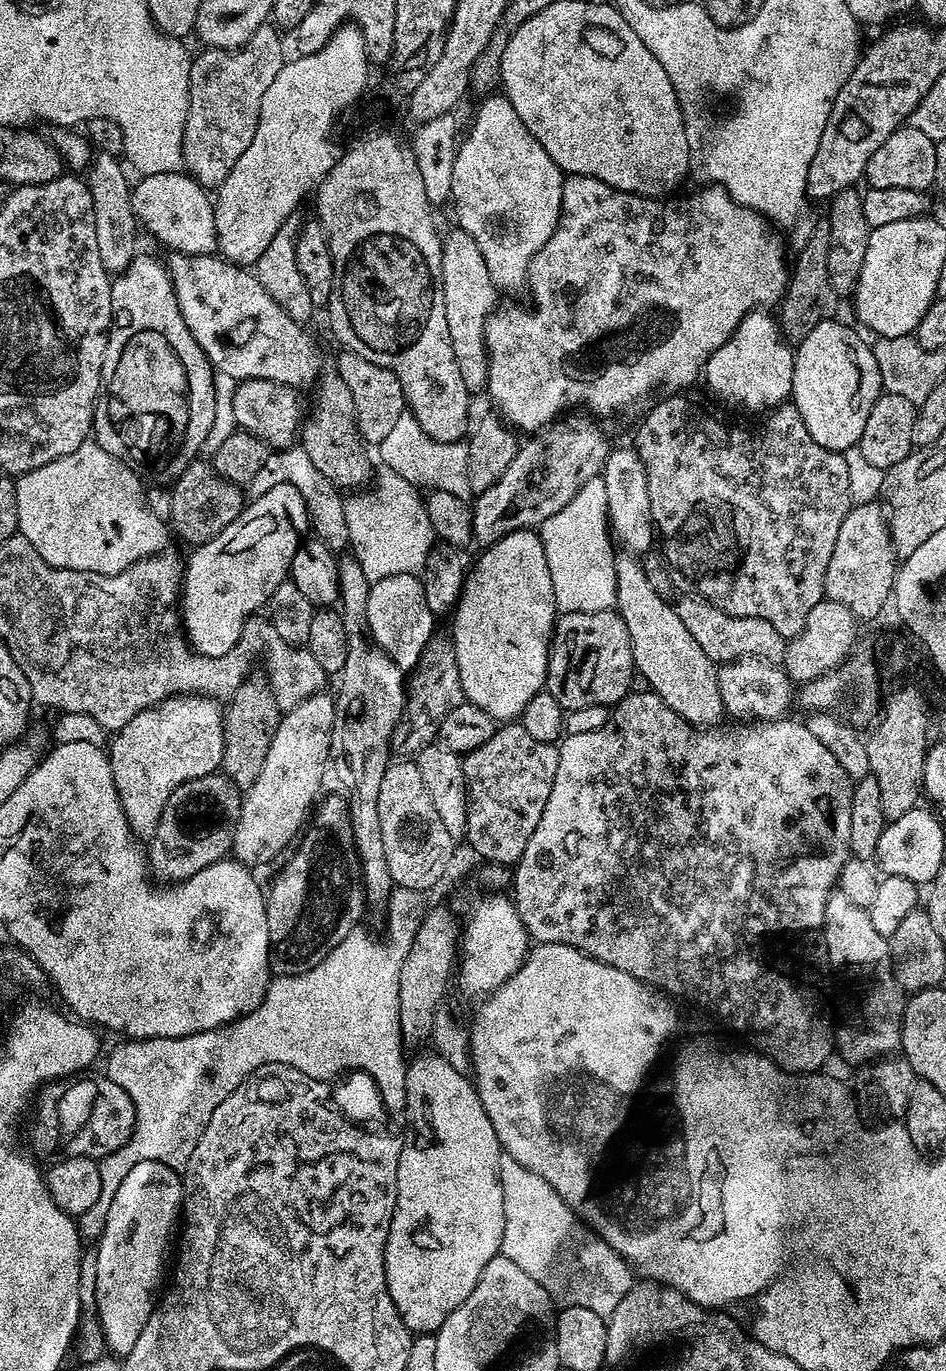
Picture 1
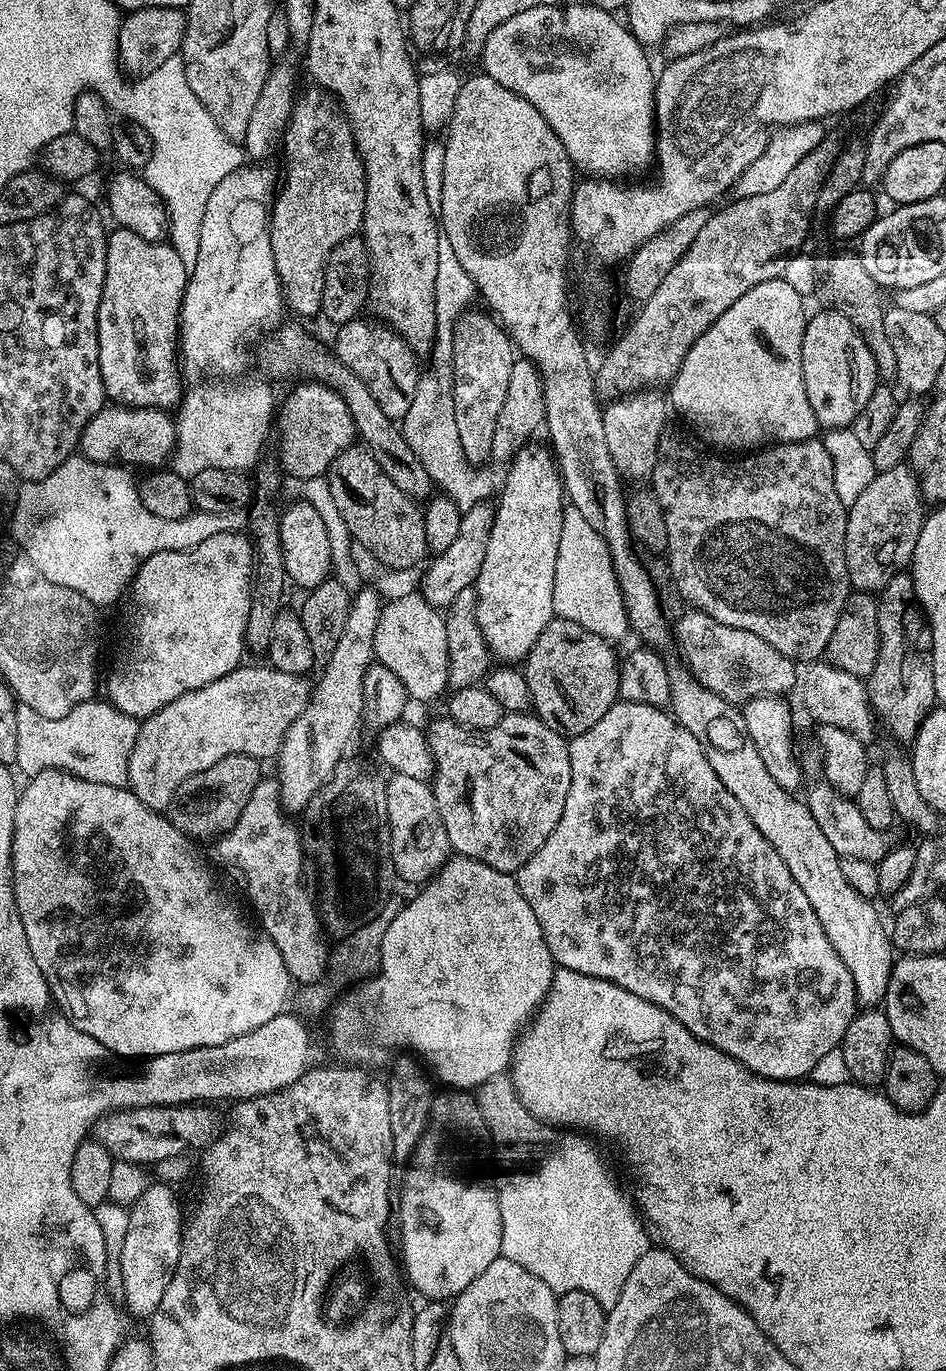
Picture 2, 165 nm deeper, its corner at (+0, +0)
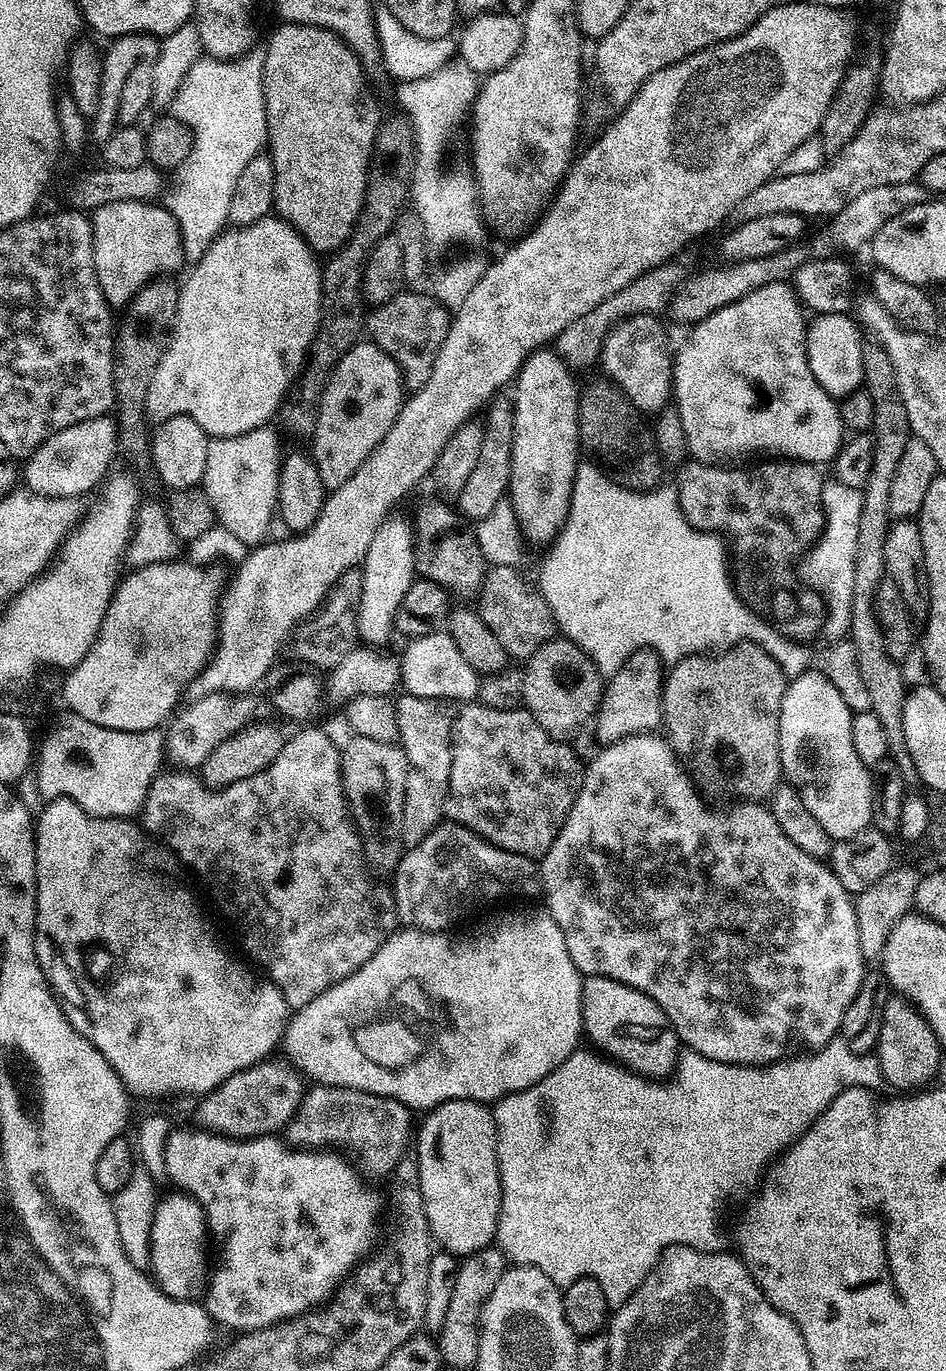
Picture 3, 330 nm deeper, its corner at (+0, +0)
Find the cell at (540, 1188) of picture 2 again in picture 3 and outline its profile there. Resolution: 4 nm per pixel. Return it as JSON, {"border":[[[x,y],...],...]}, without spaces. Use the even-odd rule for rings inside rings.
{"border":[[[843,1038],[832,1040],[824,1048],[817,1048],[811,1054],[801,1054],[793,1056],[786,1060],[777,1060],[774,1064],[765,1064],[763,1066],[749,1066],[747,1064],[723,1064],[717,1060],[706,1058],[702,1054],[691,1050],[684,1050],[676,1057],[676,1066],[672,1069],[670,1075],[661,1082],[656,1078],[640,1076],[637,1072],[631,1072],[630,1069],[623,1067],[615,1062],[610,1062],[609,1057],[601,1054],[596,1050],[577,1050],[574,1054],[570,1054],[570,1058],[566,1058],[566,1062],[562,1062],[562,1066],[558,1066],[558,1070],[554,1070],[550,1074],[546,1074],[546,1078],[542,1078],[542,1082],[538,1082],[534,1086],[530,1086],[521,1092],[515,1092],[509,1096],[503,1096],[502,1099],[495,1101],[494,1107],[491,1109],[492,1117],[496,1123],[496,1161],[500,1167],[500,1217],[496,1223],[495,1243],[501,1252],[504,1253],[505,1261],[511,1262],[513,1265],[528,1264],[531,1268],[542,1270],[542,1274],[546,1274],[546,1278],[553,1280],[557,1286],[567,1286],[572,1284],[578,1278],[583,1276],[592,1276],[598,1282],[598,1286],[602,1286],[602,1294],[606,1294],[606,1302],[609,1309],[615,1310],[620,1305],[625,1304],[627,1300],[638,1290],[638,1286],[642,1286],[642,1282],[654,1270],[654,1266],[660,1260],[661,1254],[666,1249],[675,1244],[681,1244],[687,1248],[696,1248],[700,1252],[719,1252],[725,1247],[724,1244],[724,1207],[728,1204],[728,1199],[736,1200],[743,1192],[751,1193],[753,1189],[761,1183],[762,1177],[767,1173],[770,1165],[785,1150],[792,1147],[797,1140],[803,1136],[806,1129],[812,1125],[830,1106],[830,1102],[834,1102],[834,1098],[838,1098],[838,1094],[842,1094],[847,1088],[866,1088],[876,1090],[881,1087],[882,1077],[880,1074],[880,1063],[876,1061],[875,1055],[872,1054],[854,1054],[854,1050],[850,1050],[850,1046],[846,1046]]]}

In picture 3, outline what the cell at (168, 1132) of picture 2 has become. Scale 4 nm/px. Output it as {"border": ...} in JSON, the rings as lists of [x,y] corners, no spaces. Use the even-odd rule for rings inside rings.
{"border":[[[269,1058],[247,1068],[241,1072],[235,1072],[226,1082],[222,1082],[214,1090],[210,1090],[204,1096],[199,1097],[196,1108],[195,1123],[206,1132],[214,1132],[217,1136],[228,1136],[232,1140],[250,1140],[254,1136],[266,1136],[279,1133],[291,1122],[306,1091],[306,1080],[297,1072],[287,1059]]]}

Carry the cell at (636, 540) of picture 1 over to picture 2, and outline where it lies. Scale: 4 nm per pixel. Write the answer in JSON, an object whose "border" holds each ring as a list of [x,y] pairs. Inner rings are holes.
{"border":[[[641,390],[638,392],[630,392],[619,398],[613,399],[612,404],[603,409],[604,421],[602,427],[606,429],[606,446],[610,446],[610,458],[614,462],[617,472],[621,477],[627,478],[628,476],[632,482],[644,482],[651,477],[654,470],[654,462],[658,454],[658,442],[660,435],[666,430],[664,424],[664,404],[666,408],[666,400],[659,396],[659,391],[656,390]]]}

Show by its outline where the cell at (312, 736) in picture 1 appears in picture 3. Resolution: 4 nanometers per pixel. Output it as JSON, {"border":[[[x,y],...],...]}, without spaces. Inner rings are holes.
{"border":[[[389,515],[382,526],[378,526],[378,534],[374,534],[370,550],[366,550],[362,561],[362,594],[356,615],[356,634],[368,646],[384,646],[394,636],[400,603],[416,576],[412,525],[396,515]]]}

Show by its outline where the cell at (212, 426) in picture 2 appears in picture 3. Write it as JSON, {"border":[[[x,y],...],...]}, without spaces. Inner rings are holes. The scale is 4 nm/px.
{"border":[[[272,426],[255,428],[241,436],[209,439],[206,474],[202,491],[216,515],[216,524],[230,531],[247,546],[259,546],[269,539],[268,527],[277,515],[276,499],[280,477],[280,440]]]}

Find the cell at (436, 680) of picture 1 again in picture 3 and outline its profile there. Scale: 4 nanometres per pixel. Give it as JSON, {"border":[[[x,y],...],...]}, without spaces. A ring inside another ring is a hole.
{"border":[[[489,567],[485,571],[484,584],[478,593],[478,601],[480,600],[478,611],[482,622],[486,622],[486,626],[490,626],[490,630],[494,630],[498,642],[502,642],[509,657],[527,658],[533,656],[545,642],[553,639],[554,633],[557,631],[556,619],[552,617],[548,603],[544,601],[544,597],[540,595],[539,591],[533,585],[531,588],[516,572],[518,571],[515,567]]]}

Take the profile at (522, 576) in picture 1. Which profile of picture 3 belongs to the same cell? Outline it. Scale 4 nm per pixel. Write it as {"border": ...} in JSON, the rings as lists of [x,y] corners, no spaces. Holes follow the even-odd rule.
{"border":[[[551,347],[536,349],[524,359],[524,365],[516,375],[516,397],[510,401],[512,409],[512,449],[510,450],[510,478],[507,495],[519,524],[519,535],[532,544],[551,545],[560,533],[560,527],[570,510],[572,487],[576,477],[576,465],[581,455],[580,423],[578,423],[578,384],[572,381],[573,371]]]}

